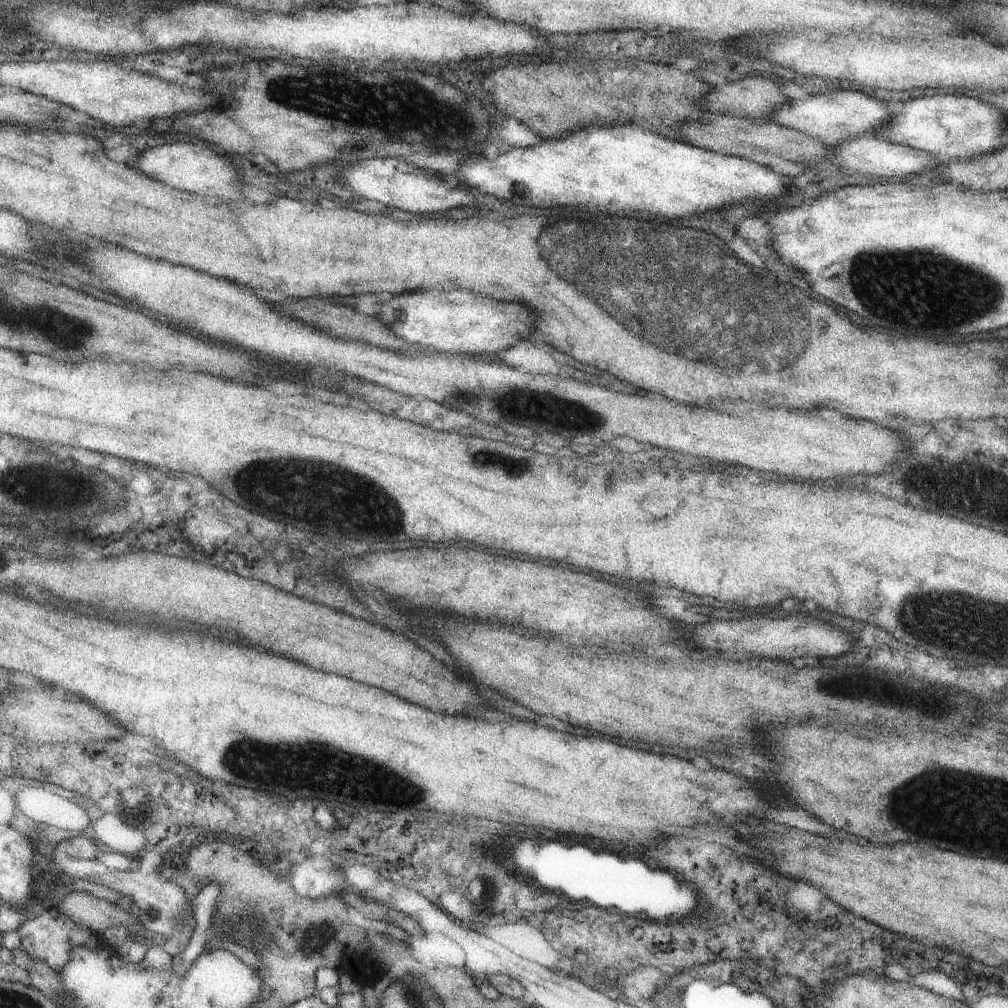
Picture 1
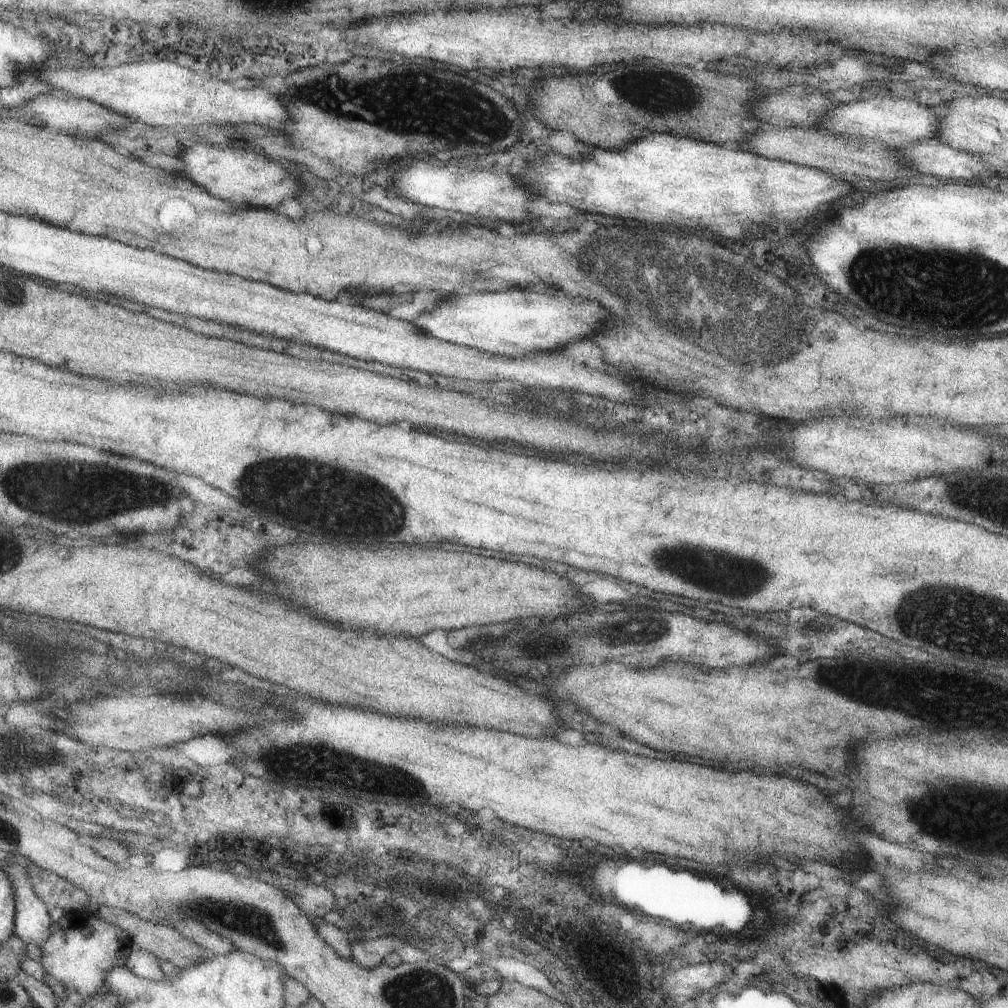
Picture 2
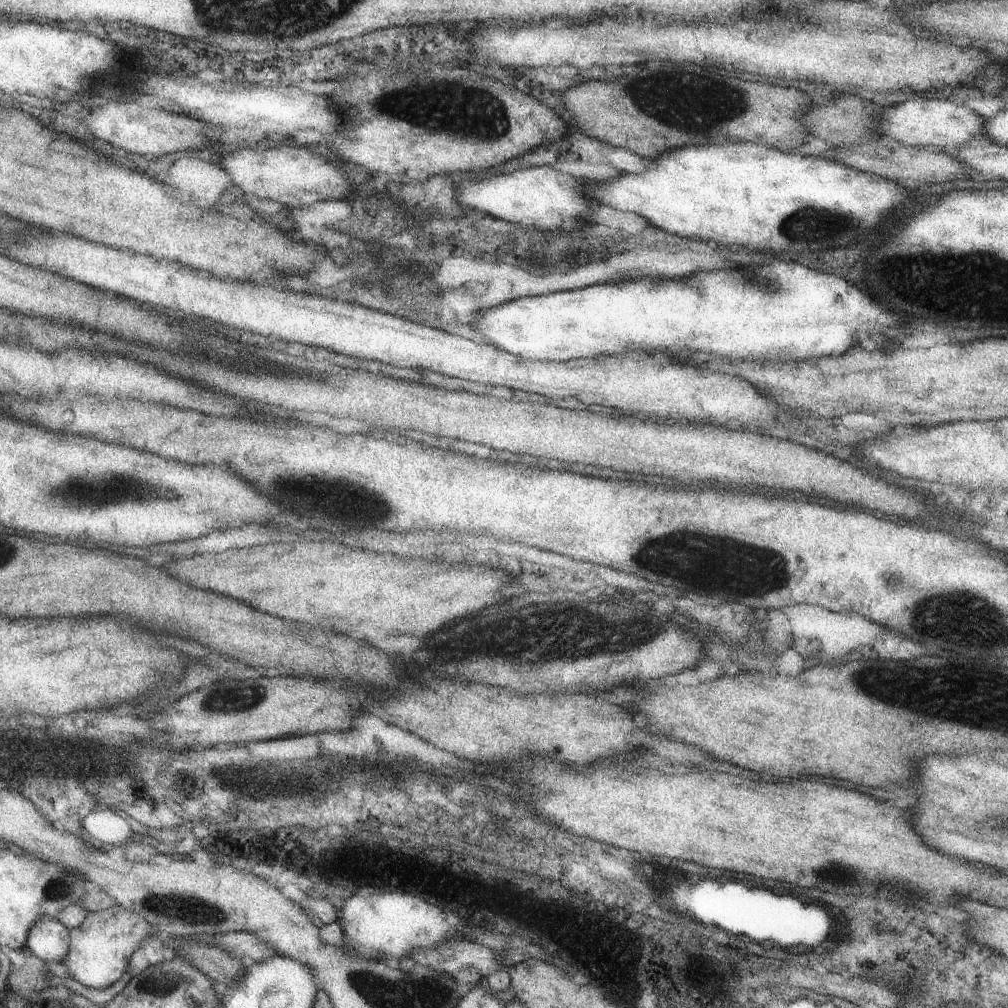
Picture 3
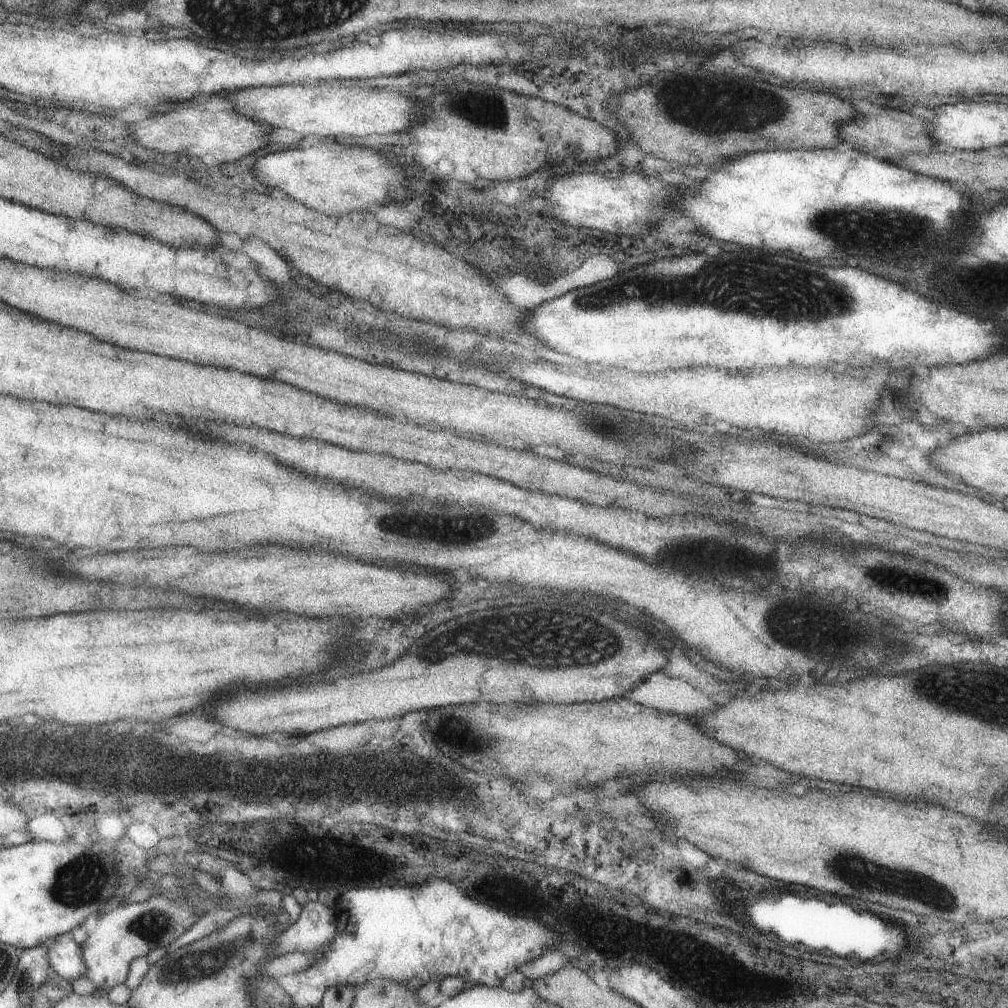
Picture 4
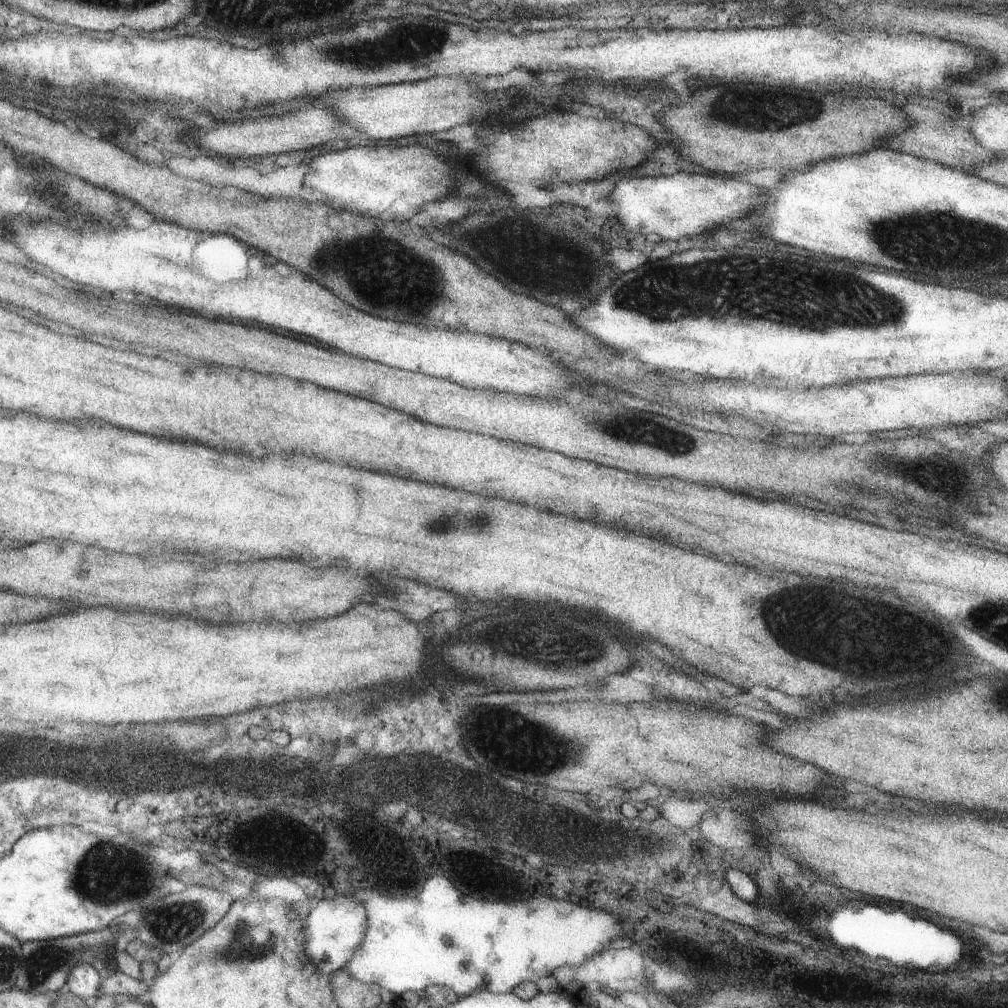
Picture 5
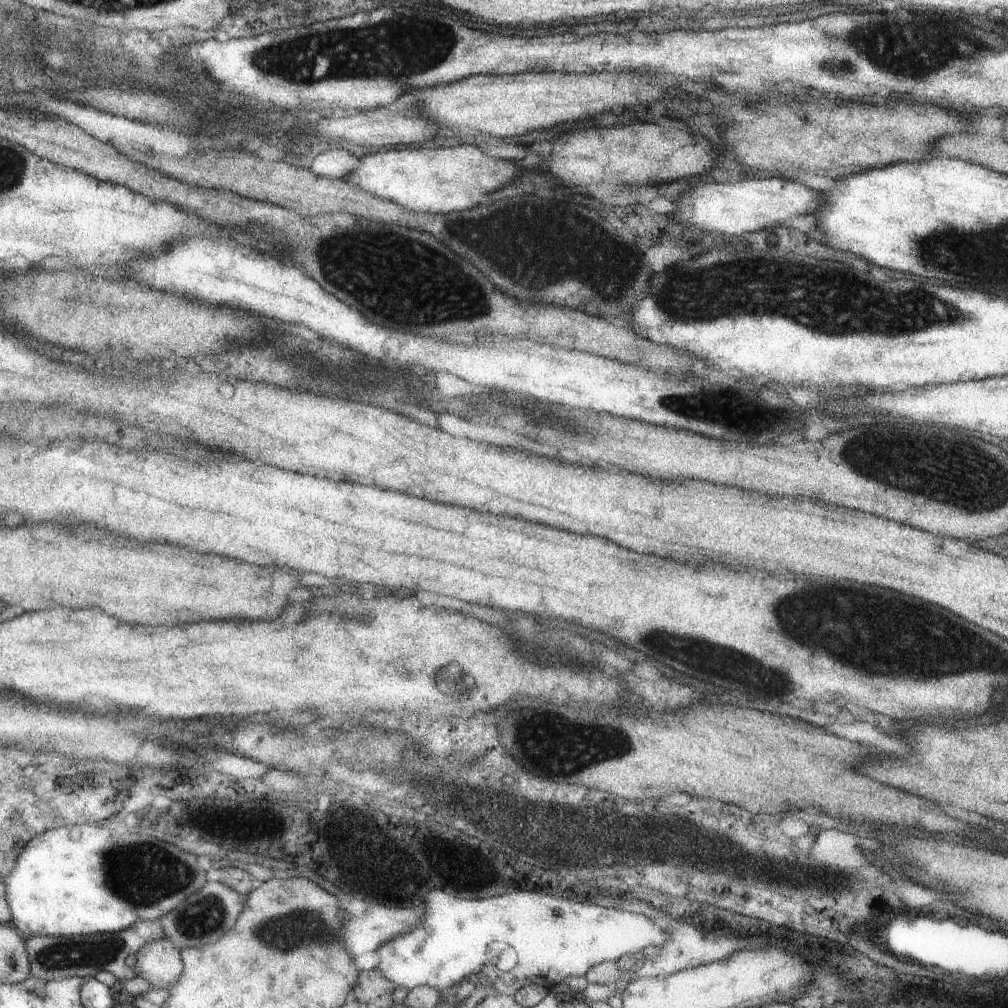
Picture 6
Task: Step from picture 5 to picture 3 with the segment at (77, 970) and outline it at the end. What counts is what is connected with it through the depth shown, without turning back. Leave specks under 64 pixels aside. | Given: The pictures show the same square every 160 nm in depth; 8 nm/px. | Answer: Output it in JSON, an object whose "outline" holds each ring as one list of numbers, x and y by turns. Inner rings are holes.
{"outline":[[43,917,28,930,26,947,37,958,46,962,63,963,67,956,70,936,59,921]]}

